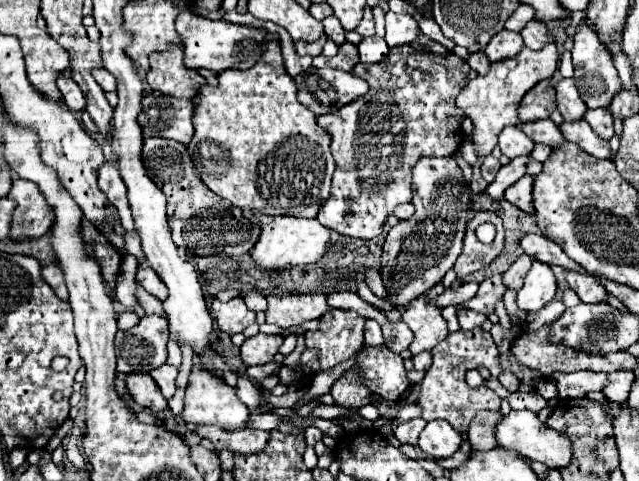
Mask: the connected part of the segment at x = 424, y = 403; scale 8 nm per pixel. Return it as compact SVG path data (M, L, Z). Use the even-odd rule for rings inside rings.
M473 328L469 332L453 332L443 342L439 342L433 350L433 364L427 370L423 382L419 384L419 398L417 404L423 408L423 420L447 420L459 434L465 434L469 428L469 422L475 418L481 410L499 410L501 398L493 390L483 388L471 388L465 382L465 372L473 370L477 366L487 366L489 372L501 374L499 364L499 350L491 338L489 332L483 332L481 328Z

